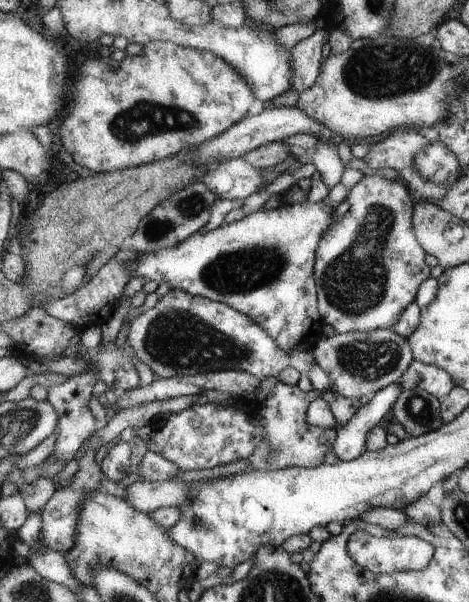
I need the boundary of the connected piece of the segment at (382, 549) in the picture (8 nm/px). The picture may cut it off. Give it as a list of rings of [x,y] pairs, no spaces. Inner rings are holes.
[[[354,532],[347,542],[349,555],[354,561],[370,572],[378,574],[392,574],[392,572],[420,572],[424,570],[433,559],[433,545],[416,535],[398,535],[394,533],[388,538],[370,536],[366,532]]]

